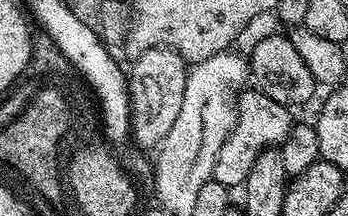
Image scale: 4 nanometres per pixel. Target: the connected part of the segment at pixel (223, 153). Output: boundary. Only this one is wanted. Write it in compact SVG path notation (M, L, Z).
M244 88L237 97L235 126L231 132L231 138L224 143L217 155L213 174L214 181L228 187L242 186L257 155L261 155L263 149L282 146L283 140L290 135L293 124L291 113L292 110L288 106L273 103L273 99L269 99L269 95L259 92L258 89Z

